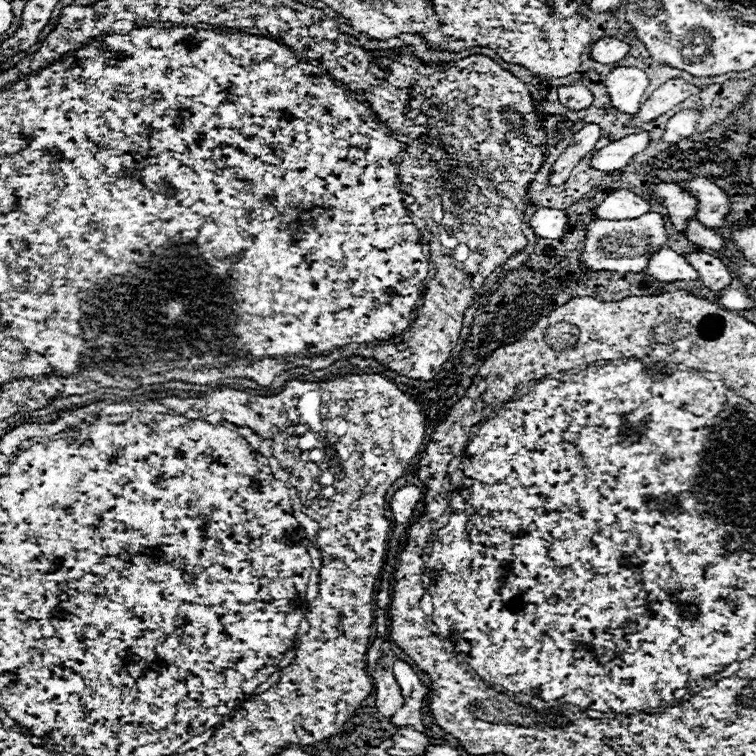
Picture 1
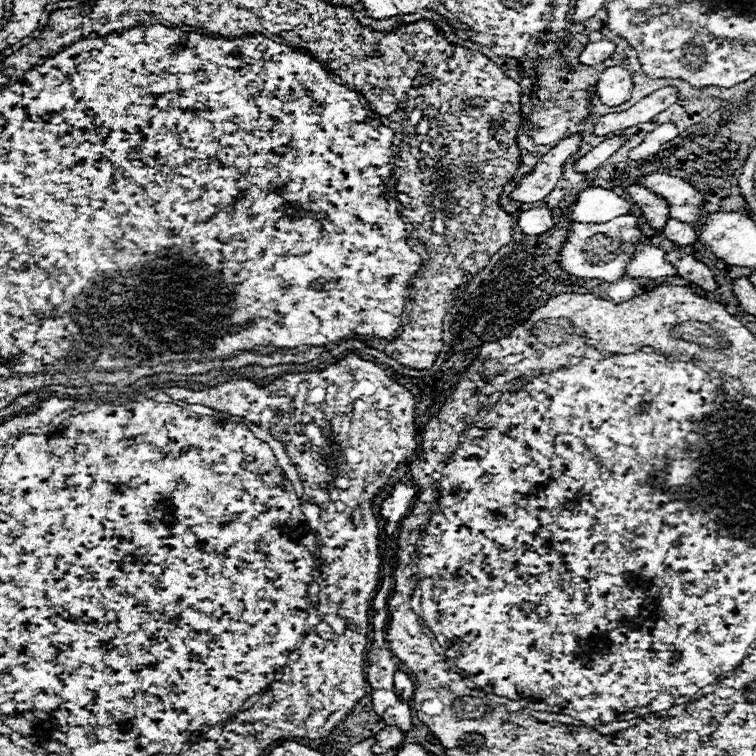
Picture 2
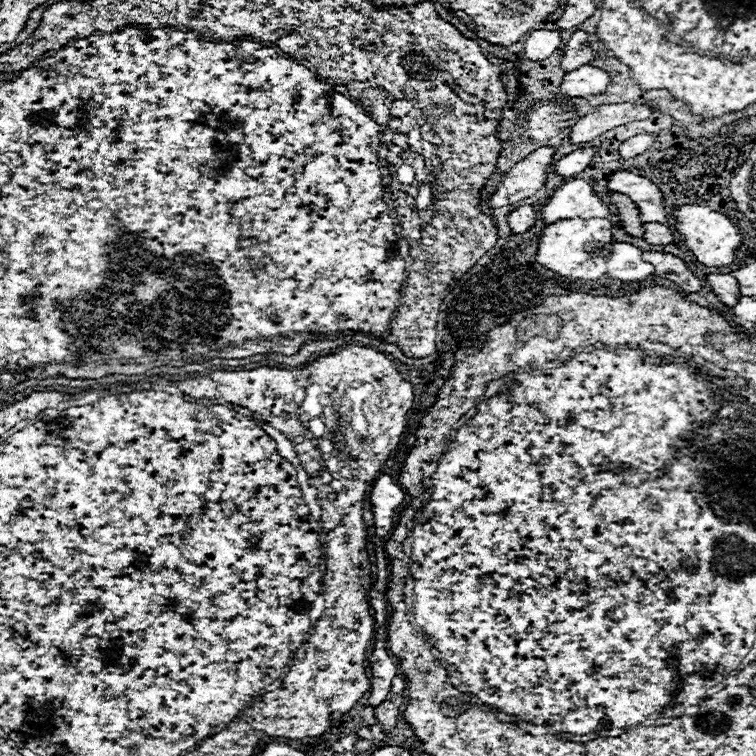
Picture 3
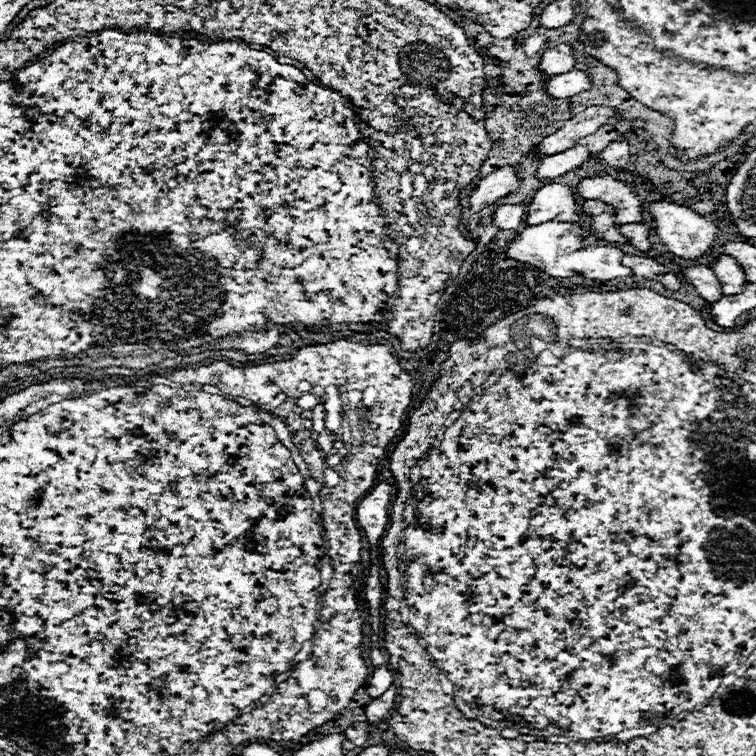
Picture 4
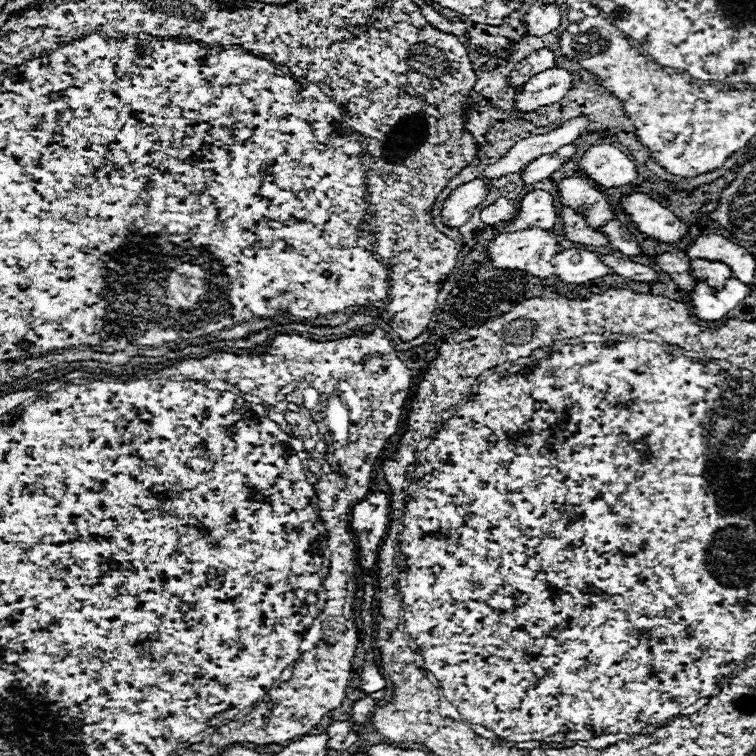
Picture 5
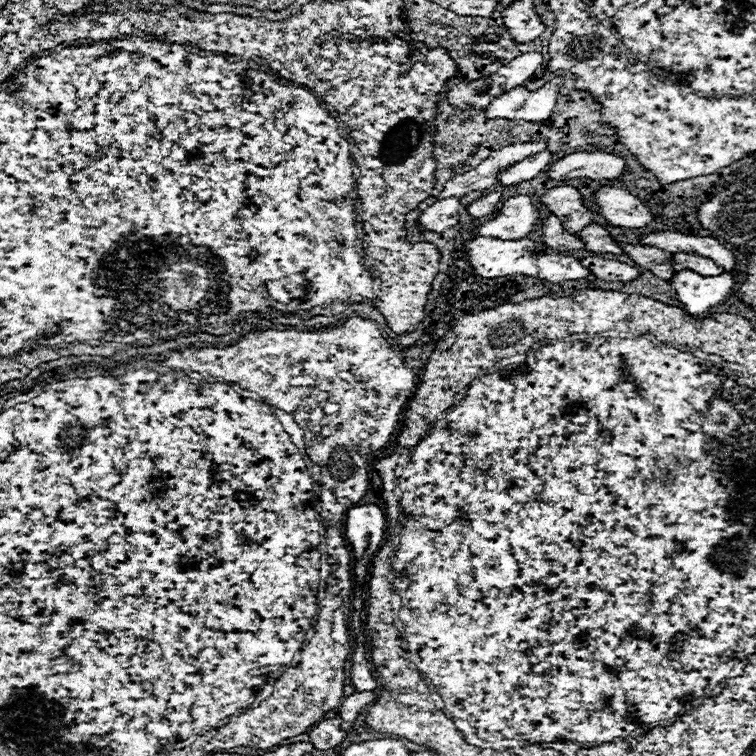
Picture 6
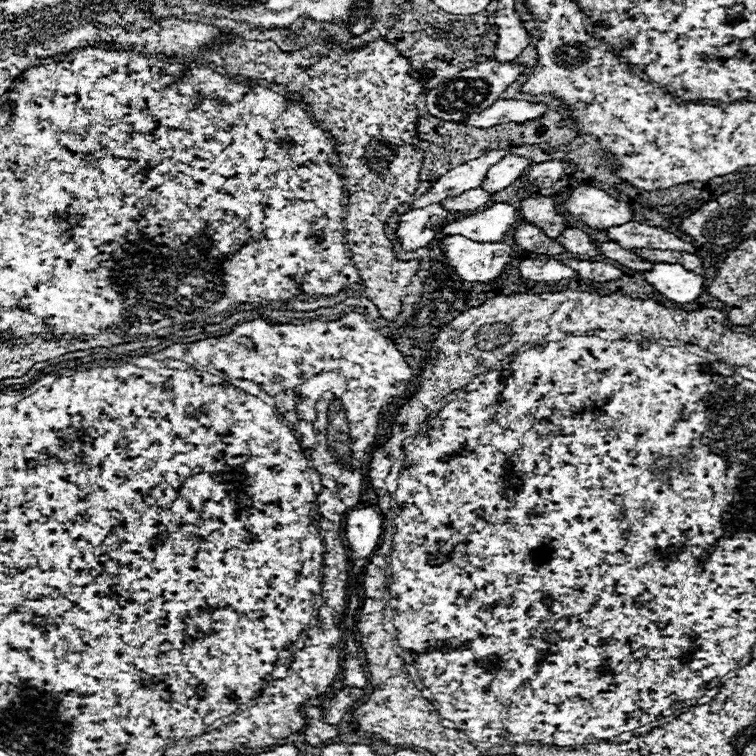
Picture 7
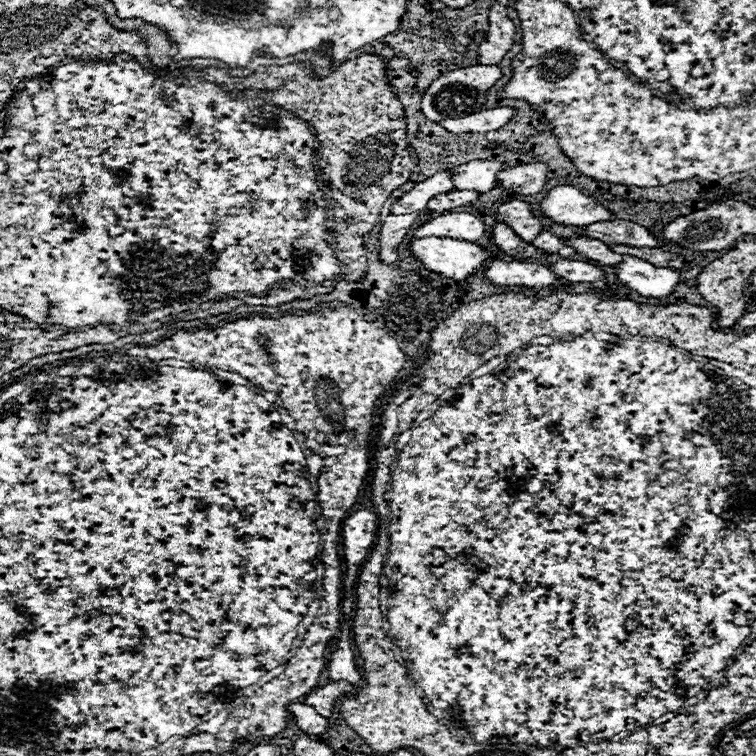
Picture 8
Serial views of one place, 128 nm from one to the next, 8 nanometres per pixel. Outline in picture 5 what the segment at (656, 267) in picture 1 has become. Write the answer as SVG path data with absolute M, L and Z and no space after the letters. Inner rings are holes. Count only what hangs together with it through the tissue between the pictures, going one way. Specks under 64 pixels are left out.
M570 248L560 252L558 256L552 258L552 264L558 270L558 278L568 284L582 284L588 280L614 274L612 268L608 268L602 262L602 254L588 252L582 248Z

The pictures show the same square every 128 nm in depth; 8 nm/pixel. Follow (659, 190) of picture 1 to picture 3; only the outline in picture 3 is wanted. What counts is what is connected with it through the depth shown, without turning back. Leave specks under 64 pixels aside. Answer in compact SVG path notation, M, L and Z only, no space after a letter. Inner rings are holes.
M612 194L610 204L618 210L618 226L630 236L644 236L644 222L640 220L640 208L626 194Z

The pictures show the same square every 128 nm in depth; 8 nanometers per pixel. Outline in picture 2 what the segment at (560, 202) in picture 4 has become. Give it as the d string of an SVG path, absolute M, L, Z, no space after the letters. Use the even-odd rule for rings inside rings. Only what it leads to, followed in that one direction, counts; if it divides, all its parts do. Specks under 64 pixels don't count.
M588 186L580 192L578 202L568 212L568 216L576 222L606 222L628 214L632 208L634 204L628 198L622 198L612 190Z

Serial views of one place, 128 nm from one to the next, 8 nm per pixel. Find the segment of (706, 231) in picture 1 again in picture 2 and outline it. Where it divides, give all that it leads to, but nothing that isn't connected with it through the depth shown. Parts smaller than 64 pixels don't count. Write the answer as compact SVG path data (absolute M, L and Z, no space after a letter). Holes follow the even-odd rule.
M670 220L668 226L662 230L662 234L672 240L672 242L678 242L682 246L692 246L698 242L698 232L686 224L686 222L676 222L676 220Z

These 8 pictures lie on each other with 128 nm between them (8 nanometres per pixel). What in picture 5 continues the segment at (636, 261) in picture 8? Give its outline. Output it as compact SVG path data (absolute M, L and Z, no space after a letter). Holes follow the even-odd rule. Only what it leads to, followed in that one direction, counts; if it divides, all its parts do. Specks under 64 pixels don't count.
M730 278L726 282L724 290L712 290L706 282L698 282L696 290L690 292L692 304L694 304L694 314L700 320L706 322L718 322L722 320L730 310L734 310L746 296L750 294L748 286L742 284L736 278Z

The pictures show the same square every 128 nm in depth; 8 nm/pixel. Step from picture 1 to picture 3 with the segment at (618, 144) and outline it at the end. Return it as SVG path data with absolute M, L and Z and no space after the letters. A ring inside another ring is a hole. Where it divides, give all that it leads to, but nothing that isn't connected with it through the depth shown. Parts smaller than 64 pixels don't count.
M578 148L572 154L560 158L554 164L554 170L564 178L572 178L574 174L580 174L582 170L586 170L592 164L592 158L596 152L598 148Z

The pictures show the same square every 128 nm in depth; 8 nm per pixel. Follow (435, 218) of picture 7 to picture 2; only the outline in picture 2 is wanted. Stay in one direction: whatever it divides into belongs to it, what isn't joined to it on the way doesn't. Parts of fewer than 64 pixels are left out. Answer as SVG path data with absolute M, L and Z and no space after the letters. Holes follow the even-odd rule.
M574 134L570 138L564 138L554 146L534 168L532 174L522 178L518 188L512 192L512 198L518 202L542 202L548 192L558 184L564 164L570 156L578 152L582 144L582 134Z

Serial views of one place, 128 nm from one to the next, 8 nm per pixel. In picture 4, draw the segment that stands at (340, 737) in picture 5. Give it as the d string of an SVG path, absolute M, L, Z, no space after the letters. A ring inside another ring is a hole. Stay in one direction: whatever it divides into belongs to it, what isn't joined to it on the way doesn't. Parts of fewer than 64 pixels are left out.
M360 722L358 726L350 726L344 734L346 734L346 742L344 742L346 750L360 748L370 738L370 734L368 734L368 722Z

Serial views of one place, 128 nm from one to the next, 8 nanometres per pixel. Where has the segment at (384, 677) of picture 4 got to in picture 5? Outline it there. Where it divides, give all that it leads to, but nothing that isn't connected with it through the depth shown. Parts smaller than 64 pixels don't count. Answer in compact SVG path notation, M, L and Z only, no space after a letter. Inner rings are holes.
M366 664L364 672L362 672L362 686L360 686L360 690L366 692L366 694L374 694L374 692L384 690L384 688L386 688L386 680L380 674L378 666L376 664Z

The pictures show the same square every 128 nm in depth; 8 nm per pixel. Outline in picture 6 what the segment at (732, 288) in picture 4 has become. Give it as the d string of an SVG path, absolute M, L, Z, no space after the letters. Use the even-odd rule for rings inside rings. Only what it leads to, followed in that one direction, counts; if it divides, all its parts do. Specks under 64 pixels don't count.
M676 254L674 256L674 266L678 268L676 272L692 270L692 272L698 272L700 276L720 276L720 274L724 274L724 268L716 266L714 262L710 262L706 258L694 256L694 254Z

